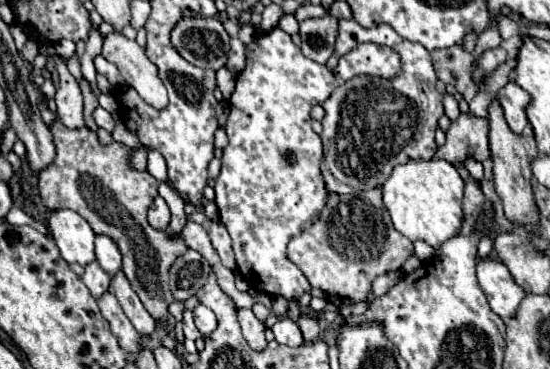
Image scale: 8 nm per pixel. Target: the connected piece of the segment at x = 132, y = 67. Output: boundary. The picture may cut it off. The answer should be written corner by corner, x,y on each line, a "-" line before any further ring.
110,33
104,37
102,55
120,69
124,81
132,85
146,103
156,109
166,105
166,89
158,79
156,65
146,59
144,49
140,49
136,41
126,39
122,33

